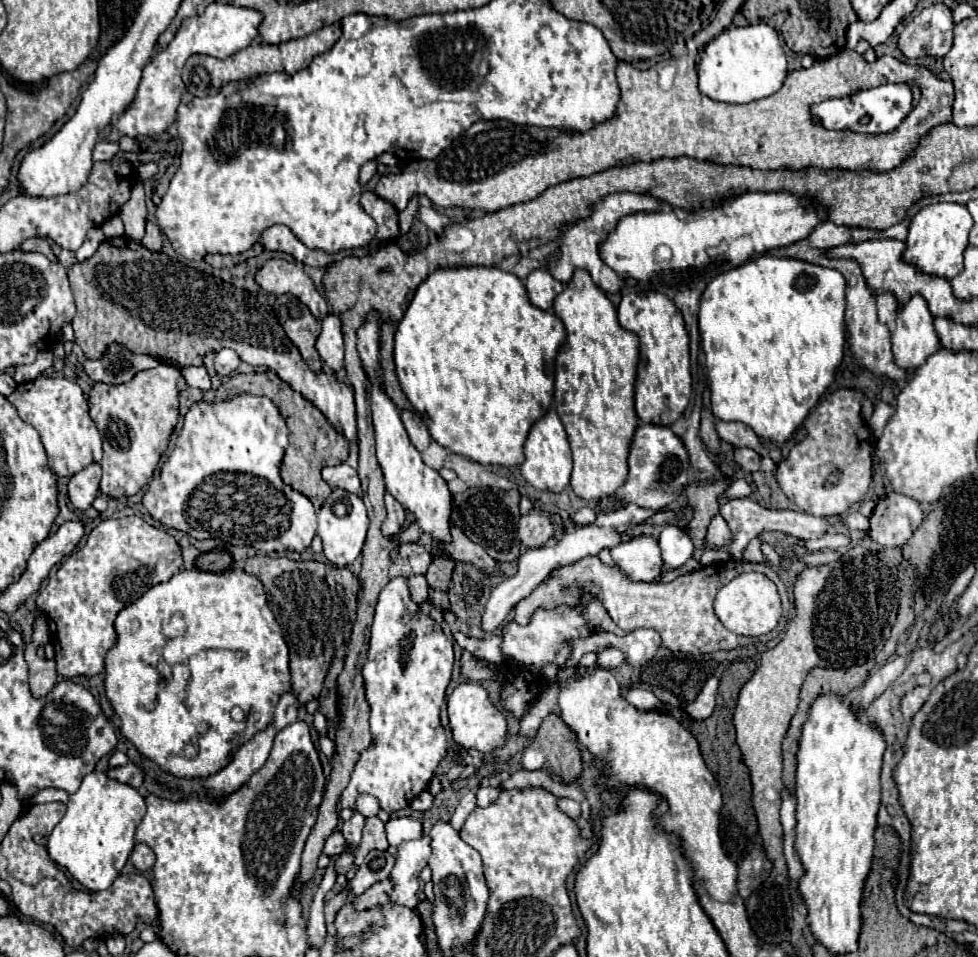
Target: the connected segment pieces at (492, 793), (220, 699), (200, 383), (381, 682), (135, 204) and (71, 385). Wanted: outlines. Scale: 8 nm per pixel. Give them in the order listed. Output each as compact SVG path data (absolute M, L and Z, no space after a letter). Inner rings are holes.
M480 788L480 790L476 792L478 806L488 806L488 804L492 804L492 802L498 798L498 792L500 792L500 790L496 790L496 788Z
M184 570L174 574L168 582L164 584L156 584L152 586L142 598L138 598L134 604L126 606L124 610L120 610L116 622L116 632L118 632L118 642L108 650L106 654L106 696L114 706L114 712L118 714L122 726L122 734L138 748L140 754L148 756L150 760L154 760L162 770L180 776L180 778L196 778L196 776L212 776L216 774L222 766L226 766L226 762L230 760L232 752L238 748L240 742L248 742L258 730L264 730L274 716L274 706L278 704L278 698L282 694L286 694L290 688L290 670L288 670L288 646L280 634L280 626L274 620L272 610L266 604L266 596L264 596L264 588L260 584L260 580L256 576L246 574L244 570L228 570L222 574L214 574L214 572L200 572L200 570ZM196 696L198 698L198 706L204 708L204 718L192 718L188 716L188 708L190 708L190 698ZM234 706L240 706L246 714L246 722L234 722L230 718L230 710Z
M188 366L188 368L182 368L182 376L186 378L190 388L200 388L200 390L210 390L212 388L212 382L210 382L210 376L208 376L206 368Z
M392 578L380 592L374 622L370 626L368 658L362 666L366 702L370 706L370 736L372 746L360 752L352 770L350 782L340 796L342 808L354 808L358 794L372 794L380 800L382 810L398 812L408 808L414 798L430 786L430 780L442 758L448 756L448 740L440 722L440 710L446 702L446 690L454 668L454 642L444 634L434 618L420 614L412 600L406 578Z
M136 182L132 186L132 196L130 200L122 206L118 214L124 222L126 236L140 242L144 236L144 224L146 224L146 196L144 196L144 186L142 182Z
M36 378L26 382L8 396L8 400L16 406L18 416L36 428L40 434L42 446L48 456L48 466L52 474L74 476L84 470L90 462L102 460L102 438L88 414L88 402L84 398L82 388L76 382L66 378Z

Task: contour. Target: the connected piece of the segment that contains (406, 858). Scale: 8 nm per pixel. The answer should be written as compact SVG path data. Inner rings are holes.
M424 834L420 840L404 842L398 848L398 860L390 872L390 882L394 884L392 904L414 908L418 904L420 880L418 874L426 866L430 854L430 838Z

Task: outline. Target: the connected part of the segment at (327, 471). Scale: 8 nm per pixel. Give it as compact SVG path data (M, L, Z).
M338 464L338 466L328 466L322 470L322 478L332 486L332 488L342 488L352 494L362 496L362 486L356 470L350 464Z

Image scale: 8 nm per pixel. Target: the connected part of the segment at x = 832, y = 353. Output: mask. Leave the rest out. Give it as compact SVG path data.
M760 256L756 260L750 260L748 264L742 264L734 270L728 270L714 278L702 298L700 298L700 312L698 312L698 324L700 324L700 336L702 336L702 350L706 354L706 368L708 368L708 382L712 386L712 412L720 420L736 420L748 424L760 438L780 442L784 444L794 430L804 422L808 412L818 404L818 398L832 386L838 366L844 360L844 348L846 348L846 280L844 276L834 268L824 268L818 264L804 262L800 258L786 258L786 256Z

